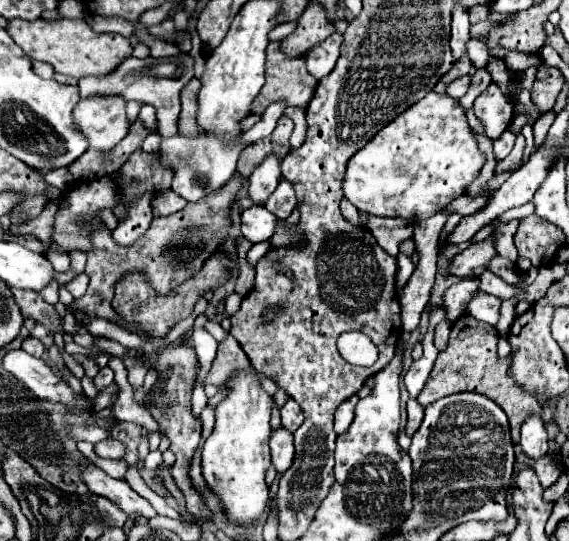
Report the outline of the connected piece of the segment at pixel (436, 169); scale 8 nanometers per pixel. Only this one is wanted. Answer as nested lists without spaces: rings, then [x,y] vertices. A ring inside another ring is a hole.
[[[432,91],[432,95],[420,99],[416,107],[408,107],[408,111],[400,113],[380,131],[380,135],[376,135],[376,139],[372,139],[372,143],[368,143],[368,147],[360,149],[348,161],[344,195],[364,213],[376,217],[402,217],[410,219],[410,223],[418,223],[444,211],[456,197],[464,195],[478,177],[482,165],[484,155],[480,155],[476,141],[472,139],[472,129],[468,127],[464,111],[456,107],[456,99]]]

